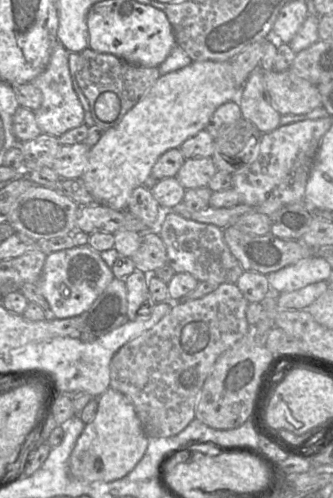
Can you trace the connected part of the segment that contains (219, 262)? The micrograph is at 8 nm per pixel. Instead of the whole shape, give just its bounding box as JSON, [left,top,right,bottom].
[158,206,244,284]

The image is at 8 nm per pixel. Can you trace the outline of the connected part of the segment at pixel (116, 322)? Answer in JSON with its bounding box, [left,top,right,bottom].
[81,278,128,341]

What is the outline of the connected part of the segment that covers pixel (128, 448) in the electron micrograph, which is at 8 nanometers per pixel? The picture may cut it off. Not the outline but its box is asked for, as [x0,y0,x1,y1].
[69,387,149,482]

